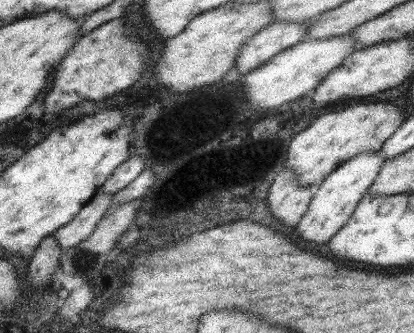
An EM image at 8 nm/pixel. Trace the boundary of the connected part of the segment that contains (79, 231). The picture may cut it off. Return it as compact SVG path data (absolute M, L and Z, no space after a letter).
M96 192L89 202L82 205L71 222L54 230L51 235L55 237L62 251L87 240L87 237L95 230L96 224L112 205L113 195Z

